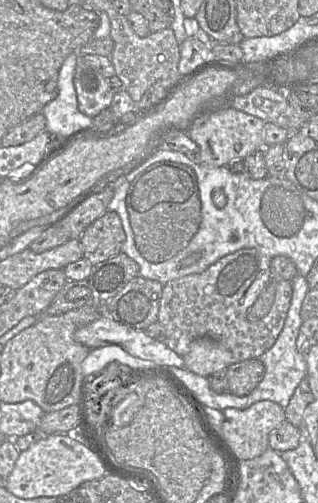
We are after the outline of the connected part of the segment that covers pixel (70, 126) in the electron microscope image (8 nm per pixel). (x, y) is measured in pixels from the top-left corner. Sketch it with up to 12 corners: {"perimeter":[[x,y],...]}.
{"perimeter":[[79,52],[66,57],[58,94],[41,111],[63,138],[93,123],[78,109],[73,77]]}

